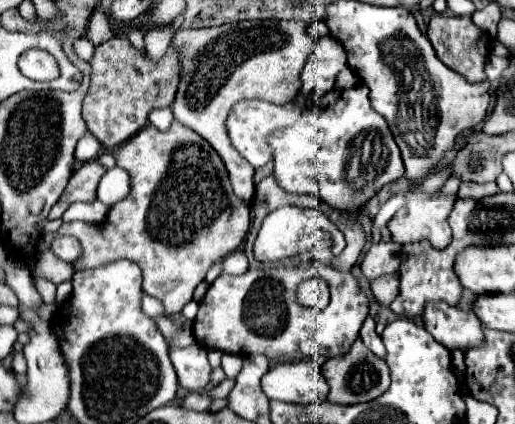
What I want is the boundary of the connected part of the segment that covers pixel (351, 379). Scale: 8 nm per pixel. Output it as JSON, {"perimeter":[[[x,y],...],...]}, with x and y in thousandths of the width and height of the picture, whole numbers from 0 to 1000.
{"perimeter":[[[701,809],[685,814],[674,833],[658,837],[658,842],[643,842],[627,856],[627,884],[639,903],[639,932],[635,946],[643,950],[662,950],[662,955],[682,955],[682,950],[701,950],[701,946],[720,946],[728,936],[736,936],[740,927],[748,927],[748,917],[755,913],[759,894],[755,894],[755,866],[751,856],[724,837],[713,818],[705,818]]]}

